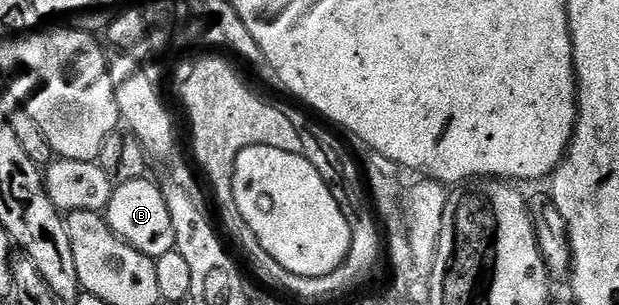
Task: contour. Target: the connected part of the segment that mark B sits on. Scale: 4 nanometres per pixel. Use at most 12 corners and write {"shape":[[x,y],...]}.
{"shape":[[147,176],[114,187],[112,232],[157,260],[176,232],[165,189]]}

